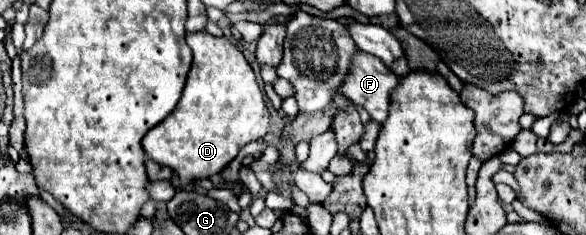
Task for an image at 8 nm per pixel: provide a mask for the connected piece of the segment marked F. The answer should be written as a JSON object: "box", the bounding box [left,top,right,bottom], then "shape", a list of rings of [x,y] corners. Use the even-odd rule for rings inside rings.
{"box":[340,52,400,124],"shape":[[[358,52],[352,60],[352,70],[340,86],[340,92],[354,104],[362,106],[372,120],[384,124],[390,110],[390,92],[398,86],[400,78],[390,72],[376,56]]]}

